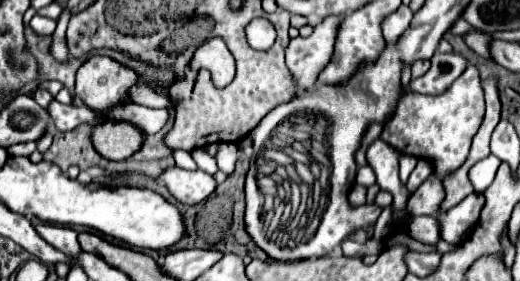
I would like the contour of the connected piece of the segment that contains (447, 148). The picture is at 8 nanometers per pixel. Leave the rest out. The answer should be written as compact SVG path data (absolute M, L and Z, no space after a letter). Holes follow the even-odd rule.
M468 66L464 74L440 96L422 96L422 94L404 94L400 106L394 112L394 118L390 118L384 124L382 140L388 142L392 148L396 148L402 154L410 154L416 158L432 160L434 174L416 190L412 192L408 200L408 212L410 218L408 230L412 230L412 238L436 244L440 242L440 220L434 216L438 212L438 206L444 198L444 190L440 186L440 178L448 172L452 172L456 166L462 166L470 152L472 138L476 136L486 112L484 102L484 88L480 82L480 74L476 66ZM432 214L432 216L422 216Z

